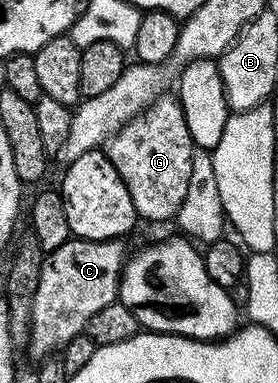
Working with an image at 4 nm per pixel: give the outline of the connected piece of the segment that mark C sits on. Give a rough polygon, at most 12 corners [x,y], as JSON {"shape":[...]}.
{"shape":[[120,239],[47,252],[27,354],[43,361],[117,302]]}

